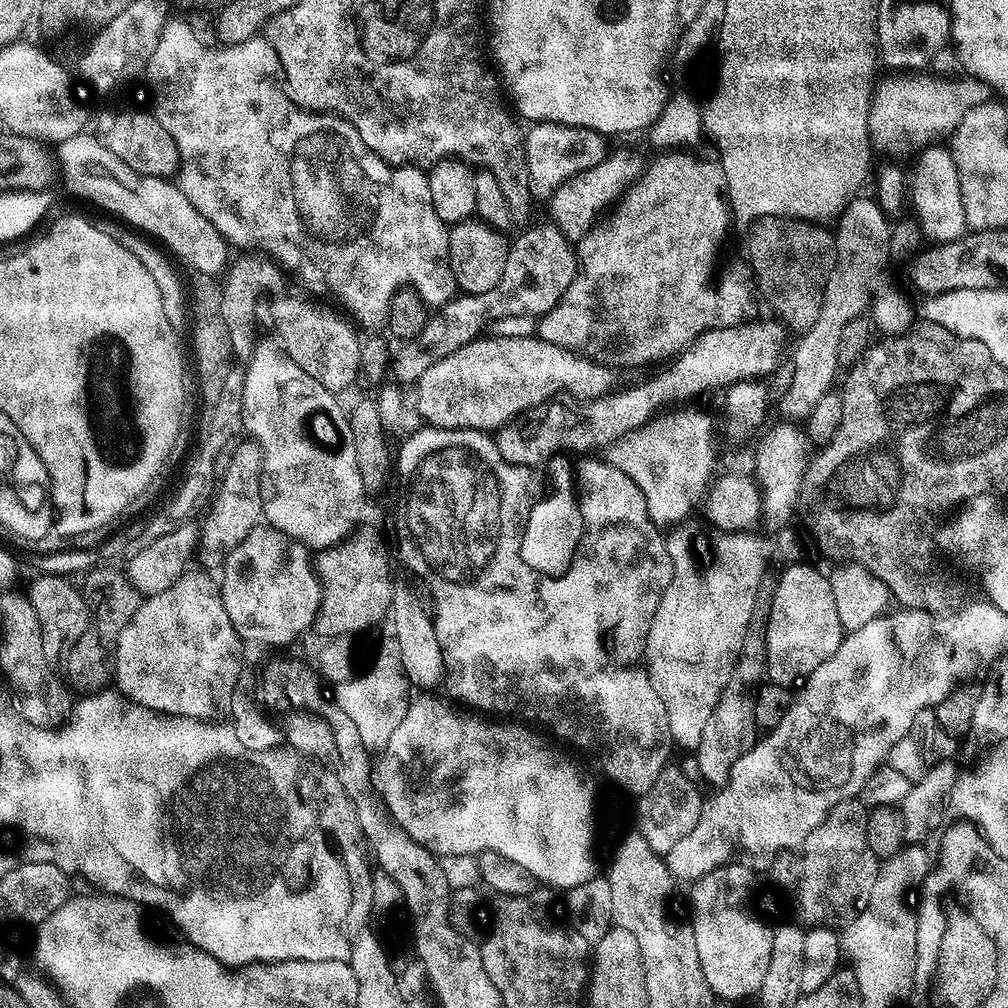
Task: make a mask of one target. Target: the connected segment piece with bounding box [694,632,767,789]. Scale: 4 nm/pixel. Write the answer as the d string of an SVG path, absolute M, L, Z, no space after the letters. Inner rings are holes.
M750 632L743 642L739 662L731 674L730 682L723 688L714 714L710 714L709 721L702 730L699 746L694 752L698 770L712 788L717 789L726 784L735 762L757 742L758 729L754 718L752 689L765 677L766 671L764 637L761 633Z

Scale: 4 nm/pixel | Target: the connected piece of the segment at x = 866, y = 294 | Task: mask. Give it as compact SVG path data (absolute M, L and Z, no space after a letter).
M864 194L852 197L848 201L847 206L843 209L836 220L837 226L834 227L833 236L835 238L835 265L828 275L827 284L824 287L823 302L821 313L818 314L818 319L814 324L803 331L803 336L797 346L792 350L794 357L791 363L794 366L793 382L790 384L785 394L777 399L779 412L790 422L805 421L811 414L813 408L821 400L827 392L831 391L833 387L833 380L836 376L838 367L840 367L839 346L840 337L844 329L844 324L850 320L863 315L871 305L871 297L873 290L872 286L883 270L888 256L891 257L891 221L889 215L881 210L880 205L877 204L873 197L864 197Z

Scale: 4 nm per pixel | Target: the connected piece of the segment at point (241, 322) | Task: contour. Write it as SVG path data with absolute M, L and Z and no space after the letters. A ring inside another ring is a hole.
M246 250L240 253L228 266L221 288L222 318L226 321L226 328L230 333L233 355L240 358L249 358L256 349L259 338L258 332L258 302L264 292L270 298L281 295L284 291L285 271L278 262L258 250Z

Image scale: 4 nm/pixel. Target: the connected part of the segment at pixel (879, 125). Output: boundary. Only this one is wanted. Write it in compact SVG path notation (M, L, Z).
M892 74L889 80L881 79L872 94L868 133L873 141L892 144L895 140L914 140L920 146L939 141L958 126L962 114L974 106L982 106L993 99L994 88L984 80L975 78L945 78L939 74Z

